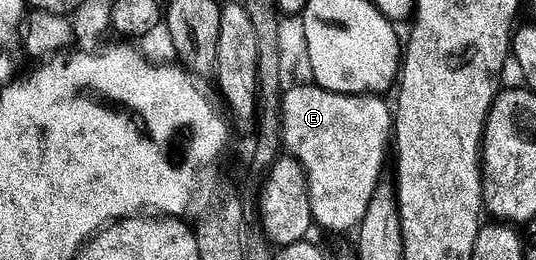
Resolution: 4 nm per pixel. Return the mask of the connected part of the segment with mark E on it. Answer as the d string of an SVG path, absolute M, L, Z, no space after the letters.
M306 82L302 88L295 88L289 86L285 88L280 104L280 117L281 117L281 134L282 142L284 144L284 151L292 156L294 160L301 163L301 169L305 171L305 181L309 187L309 201L311 202L311 214L313 215L314 225L318 229L326 228L329 232L349 232L361 227L363 218L367 214L367 206L371 206L371 198L374 191L377 189L379 181L382 179L381 166L385 162L385 150L387 144L391 142L391 137L395 132L395 116L389 108L384 104L382 97L377 94L370 94L367 96L344 96L338 92L328 92L325 88L319 88L312 82Z

